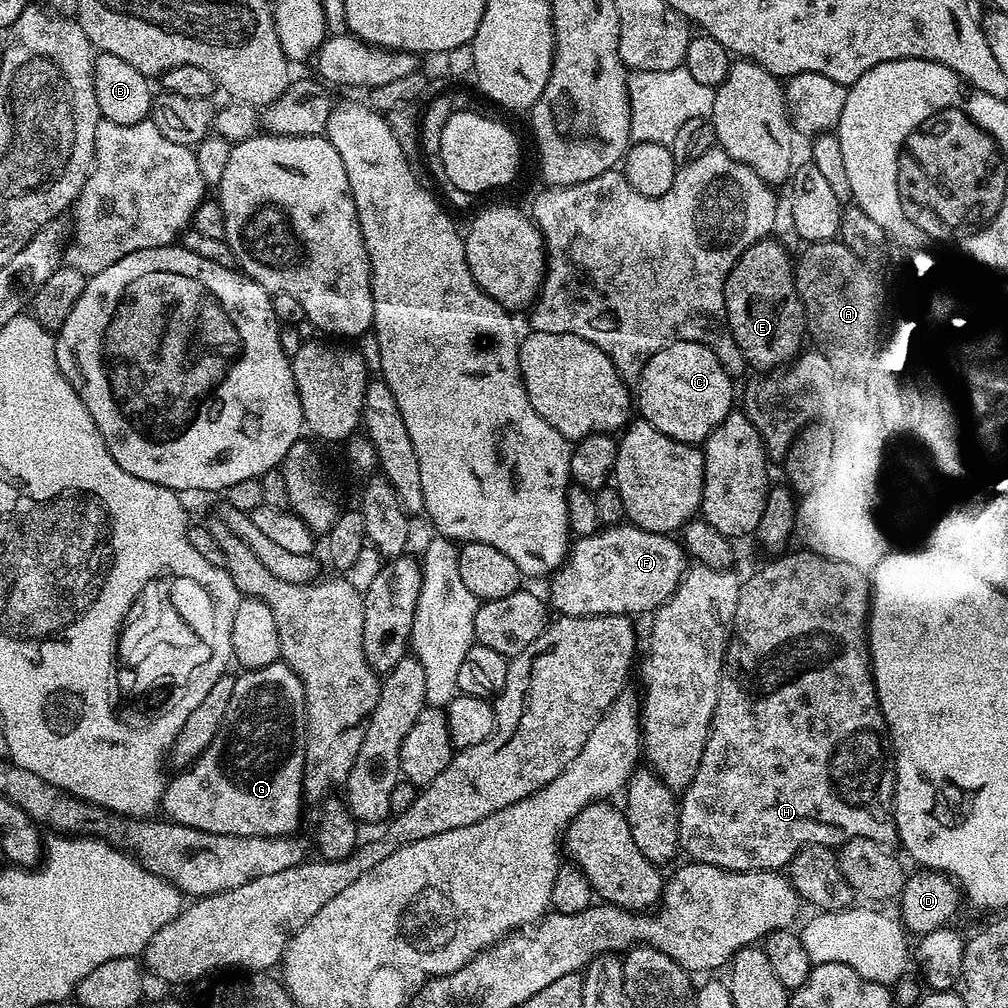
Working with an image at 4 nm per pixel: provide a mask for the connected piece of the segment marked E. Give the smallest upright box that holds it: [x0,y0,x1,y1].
[724,238,805,370]

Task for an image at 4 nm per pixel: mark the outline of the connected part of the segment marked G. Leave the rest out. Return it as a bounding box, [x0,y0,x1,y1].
[159,662,304,836]

